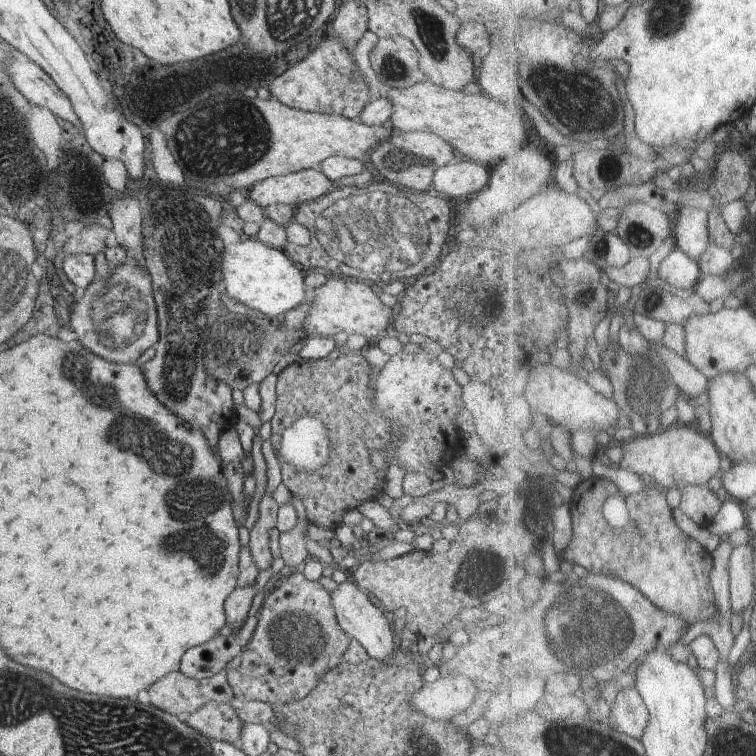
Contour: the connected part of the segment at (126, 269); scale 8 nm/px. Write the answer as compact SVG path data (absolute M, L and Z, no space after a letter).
M133 261L111 271L110 278L98 275L86 290L80 292L80 306L74 308L76 312L72 312L72 322L69 323L78 341L96 356L120 364L132 364L159 338L159 318L151 276L146 268L140 268Z

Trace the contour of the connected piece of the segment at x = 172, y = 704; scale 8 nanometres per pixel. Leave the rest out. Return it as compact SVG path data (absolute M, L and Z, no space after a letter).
M225 668L212 678L198 681L184 677L180 672L168 673L154 682L148 692L156 708L176 716L192 714L208 702L237 703Z

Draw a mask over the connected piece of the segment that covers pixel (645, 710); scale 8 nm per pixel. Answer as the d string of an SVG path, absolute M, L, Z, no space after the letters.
M637 687L625 689L614 704L610 725L621 732L642 739L651 726L652 714Z

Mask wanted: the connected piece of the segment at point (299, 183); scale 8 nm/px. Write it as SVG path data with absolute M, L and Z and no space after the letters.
M315 169L300 170L283 176L268 177L256 184L250 199L263 209L267 206L288 205L293 208L317 200L335 189L335 185Z

